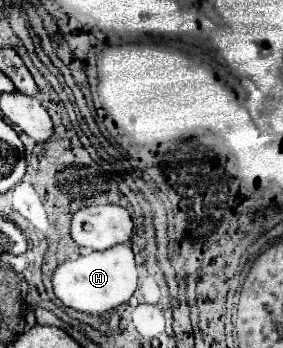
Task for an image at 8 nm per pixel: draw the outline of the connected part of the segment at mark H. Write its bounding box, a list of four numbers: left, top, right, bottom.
[52,243,138,315]

